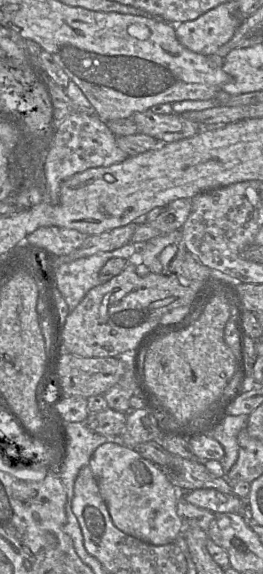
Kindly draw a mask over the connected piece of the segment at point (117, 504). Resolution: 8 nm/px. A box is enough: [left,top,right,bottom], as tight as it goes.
[89,441,184,545]

